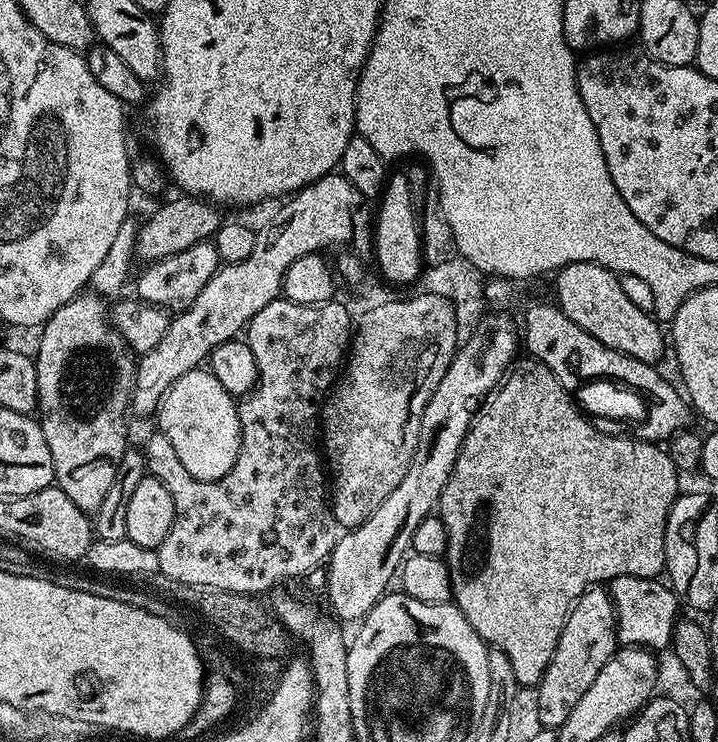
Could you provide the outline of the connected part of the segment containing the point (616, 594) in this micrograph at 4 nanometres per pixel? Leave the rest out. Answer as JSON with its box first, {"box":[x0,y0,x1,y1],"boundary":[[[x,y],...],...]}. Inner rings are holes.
{"box":[610,576,681,650],"boundary":[[[619,576],[611,580],[610,591],[616,611],[616,638],[621,645],[649,650],[671,645],[681,601],[663,579]]]}

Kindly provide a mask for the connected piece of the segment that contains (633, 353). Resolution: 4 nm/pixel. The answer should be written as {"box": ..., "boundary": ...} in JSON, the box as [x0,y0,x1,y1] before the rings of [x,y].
{"box":[554,262,666,364],"boundary":[[[574,262],[559,269],[554,279],[555,303],[564,311],[566,318],[570,318],[570,322],[578,322],[578,326],[582,326],[586,334],[594,334],[598,342],[606,342],[606,346],[622,350],[622,354],[630,354],[630,358],[638,358],[647,364],[656,364],[664,348],[666,352],[666,336],[660,333],[661,325],[628,297],[617,273],[594,262]]]}

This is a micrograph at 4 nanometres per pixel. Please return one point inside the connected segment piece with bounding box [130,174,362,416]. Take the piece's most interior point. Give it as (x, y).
(323, 213)

